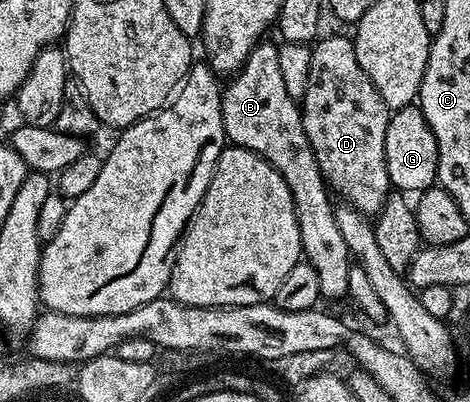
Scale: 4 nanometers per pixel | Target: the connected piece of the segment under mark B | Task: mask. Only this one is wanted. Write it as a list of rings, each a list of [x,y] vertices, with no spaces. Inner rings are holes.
[[[262,40],[247,56],[240,70],[228,79],[221,96],[221,111],[223,112],[223,128],[226,139],[234,146],[242,146],[267,160],[283,180],[287,180],[287,188],[291,188],[291,196],[295,204],[297,219],[299,220],[299,240],[304,261],[319,272],[319,288],[322,299],[345,298],[349,292],[347,276],[351,265],[351,255],[343,235],[339,233],[339,224],[335,224],[335,202],[331,191],[325,185],[325,178],[321,175],[319,164],[315,160],[315,152],[307,140],[307,132],[303,132],[303,120],[298,99],[287,94],[283,84],[282,69],[279,68],[279,50],[269,40]]]

